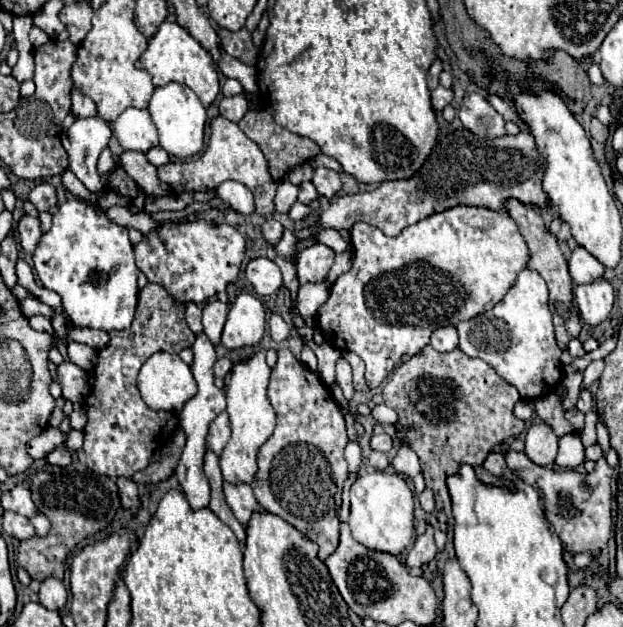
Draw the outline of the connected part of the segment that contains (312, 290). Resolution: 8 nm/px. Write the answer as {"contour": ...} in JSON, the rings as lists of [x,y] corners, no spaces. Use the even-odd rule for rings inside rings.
{"contour":[[[306,282],[300,284],[300,314],[308,326],[316,326],[316,312],[328,300],[330,282]]]}

